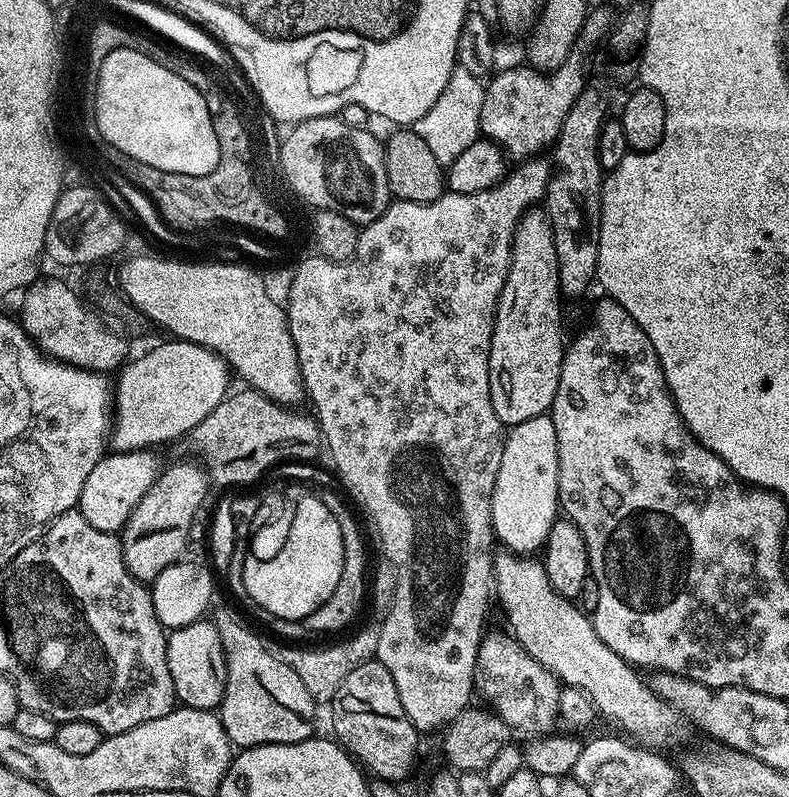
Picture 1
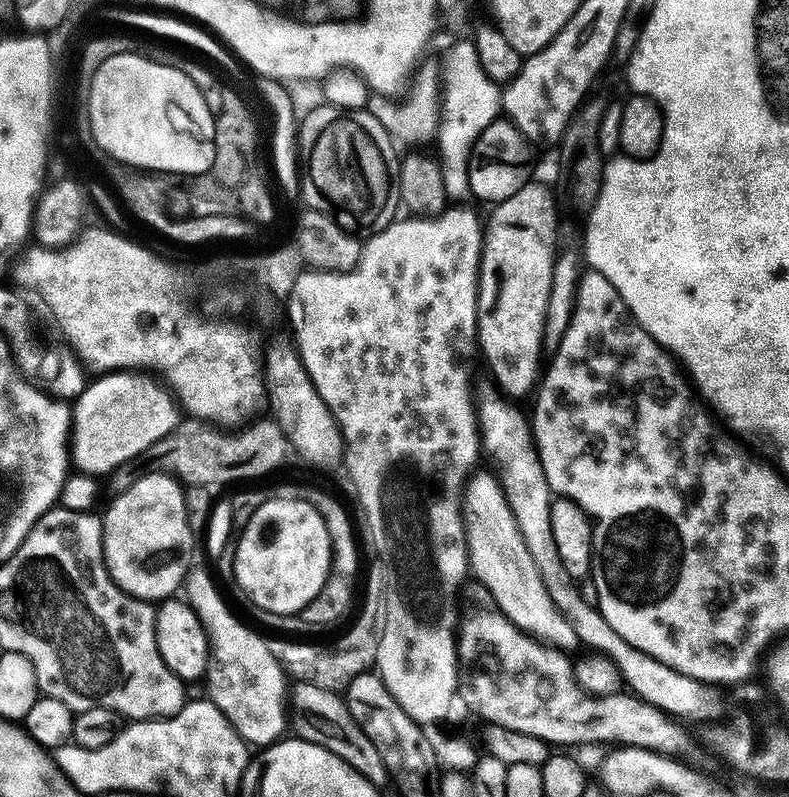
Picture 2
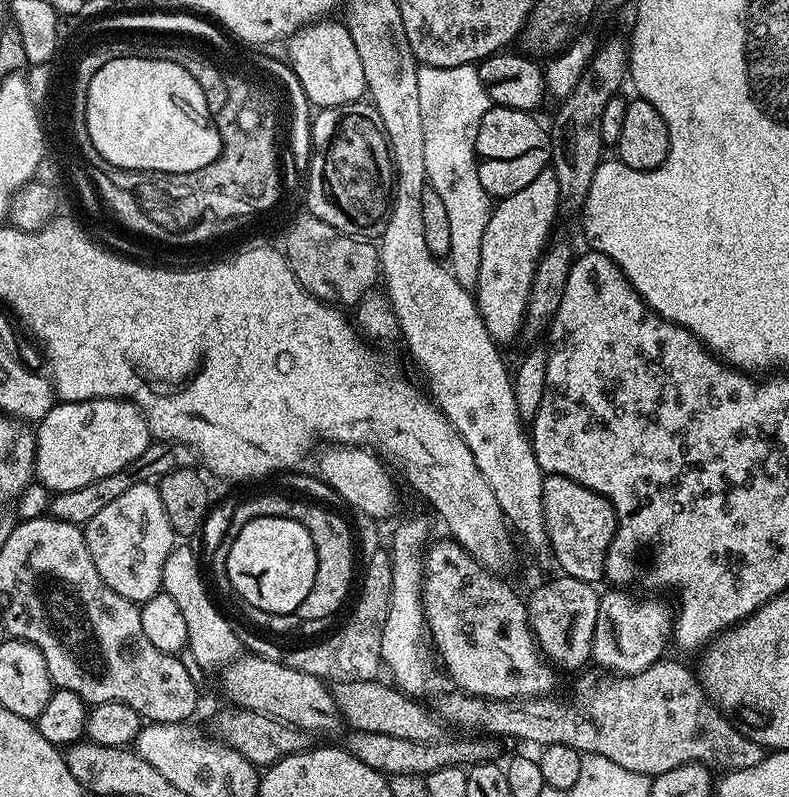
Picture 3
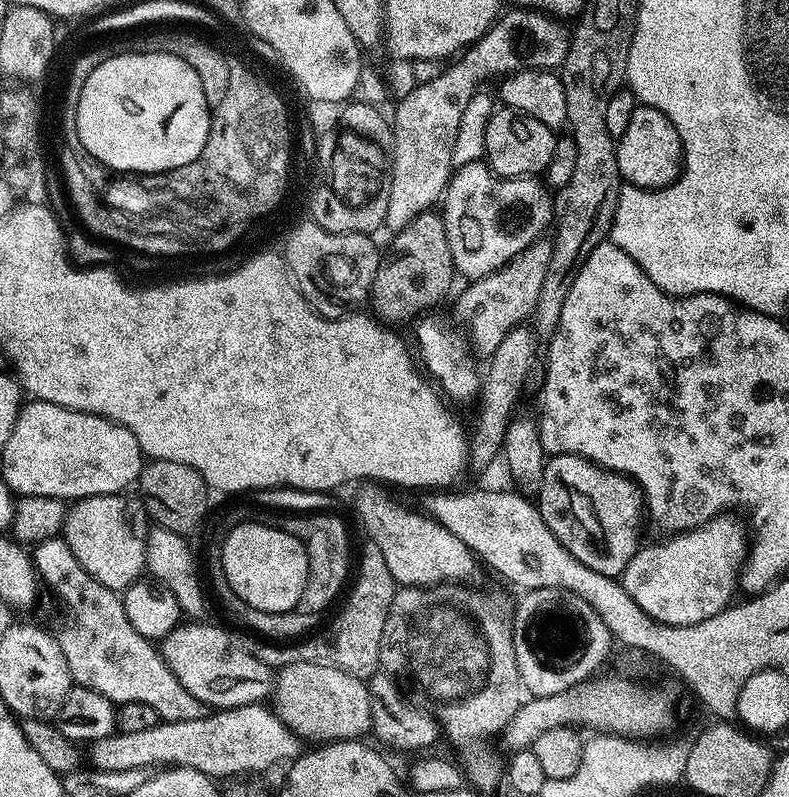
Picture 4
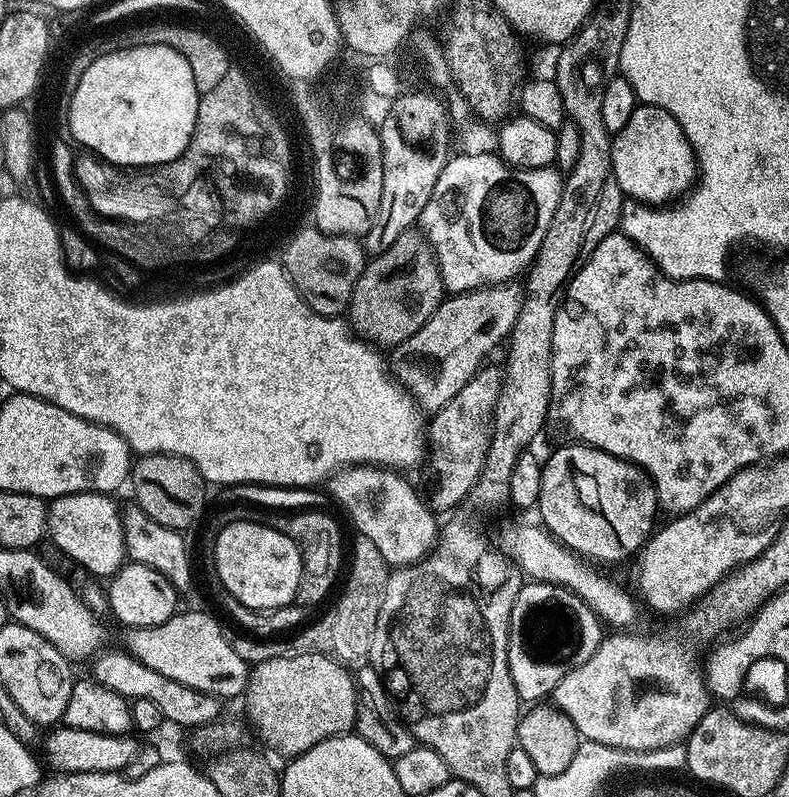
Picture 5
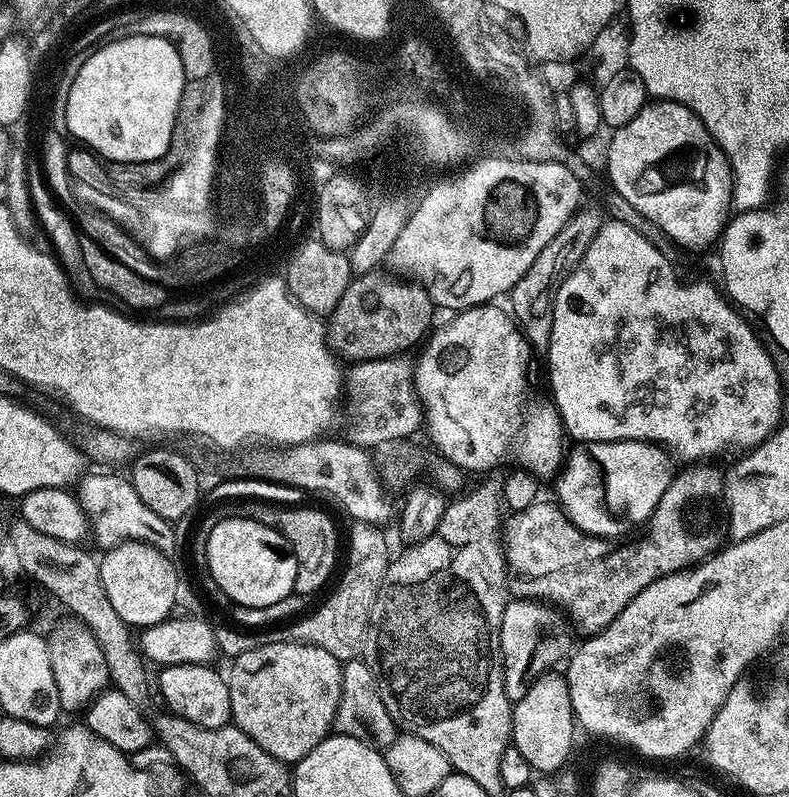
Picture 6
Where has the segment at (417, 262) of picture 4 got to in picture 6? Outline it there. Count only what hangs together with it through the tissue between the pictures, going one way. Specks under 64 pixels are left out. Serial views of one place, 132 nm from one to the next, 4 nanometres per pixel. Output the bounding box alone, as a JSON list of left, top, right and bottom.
[327,275,434,364]

